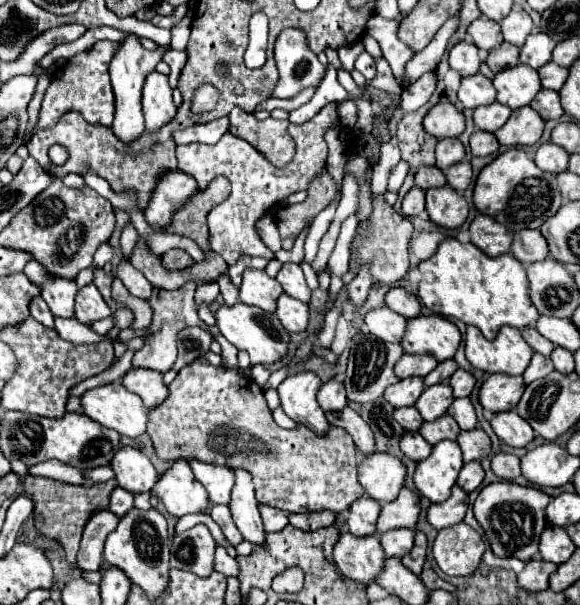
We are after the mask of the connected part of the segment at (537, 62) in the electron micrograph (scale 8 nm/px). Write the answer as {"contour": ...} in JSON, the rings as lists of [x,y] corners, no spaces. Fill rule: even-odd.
{"contour":[[[546,33],[528,35],[526,43],[520,47],[520,63],[530,65],[532,69],[540,69],[552,57],[552,49],[556,43]]]}

